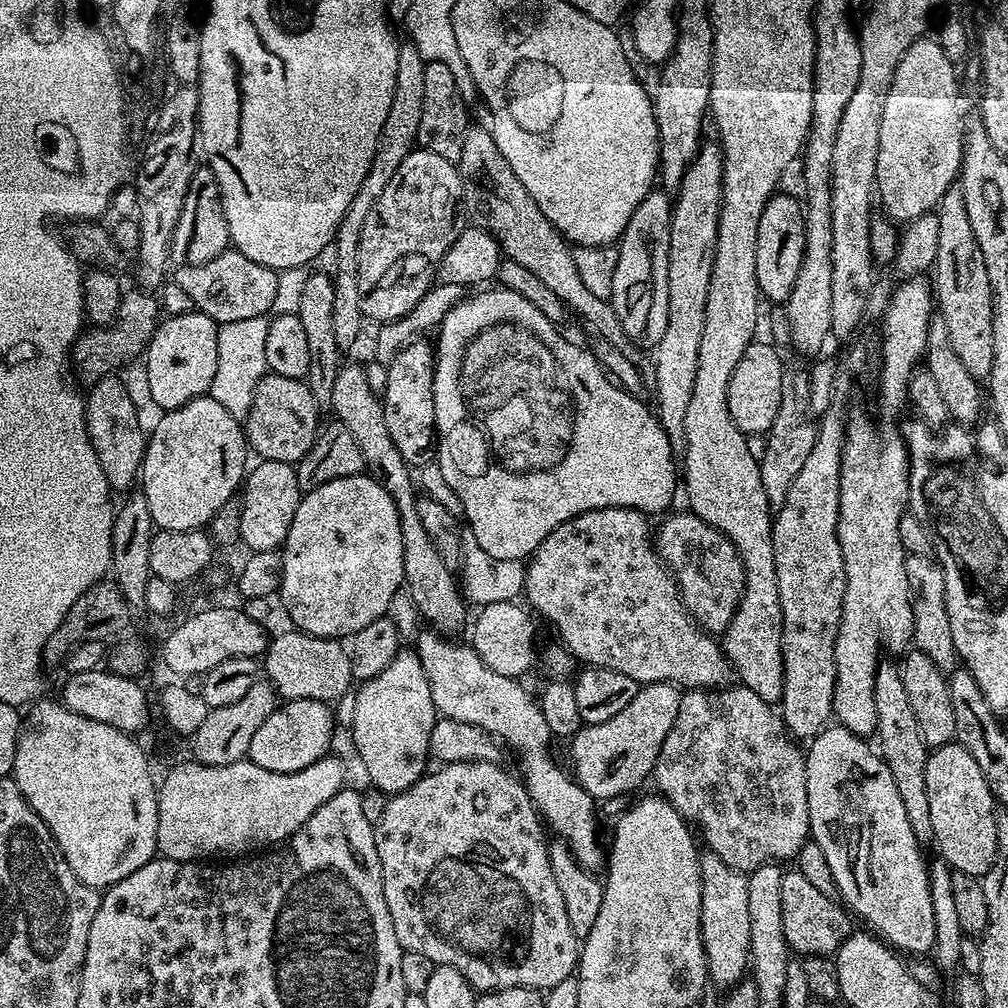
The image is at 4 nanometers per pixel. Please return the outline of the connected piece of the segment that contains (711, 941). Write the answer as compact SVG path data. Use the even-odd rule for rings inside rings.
M705 851L700 857L700 885L702 886L703 948L707 956L709 979L720 986L733 986L745 977L751 956L750 913L747 908L748 877L736 872L718 854Z

